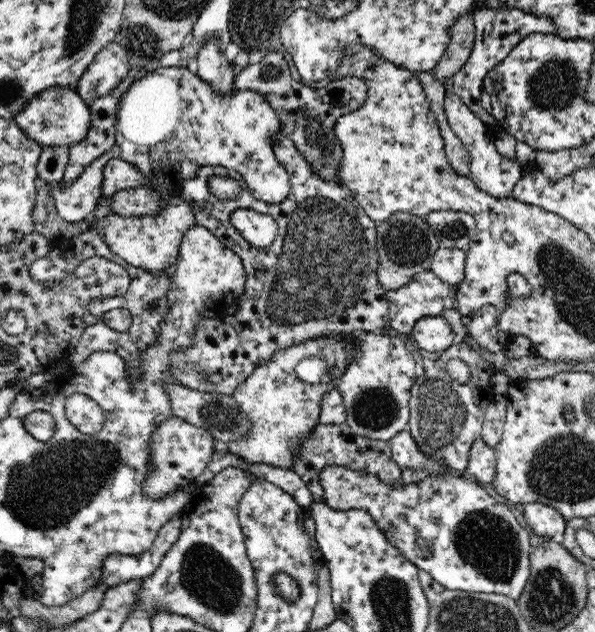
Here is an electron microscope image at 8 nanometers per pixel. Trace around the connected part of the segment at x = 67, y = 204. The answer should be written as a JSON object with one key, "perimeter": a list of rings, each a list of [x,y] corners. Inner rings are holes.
{"perimeter":[[[187,67],[157,68],[144,77],[134,80],[122,94],[114,125],[115,143],[110,151],[90,163],[90,166],[70,187],[63,187],[57,183],[52,185],[50,190],[52,190],[54,206],[58,216],[64,221],[70,223],[87,221],[92,217],[98,201],[108,196],[113,205],[112,213],[117,215],[123,217],[158,215],[172,197],[182,199],[182,183],[193,180],[198,175],[201,165],[218,166],[237,172],[251,195],[256,200],[262,200],[267,204],[282,203],[290,193],[289,174],[275,156],[273,139],[271,139],[281,131],[280,118],[267,102],[265,95],[261,93],[249,89],[240,91],[235,88],[228,93],[218,93],[209,83],[190,72]],[[114,158],[122,159],[136,167],[136,170],[148,179],[147,184],[113,193],[101,191],[104,167]]]}

